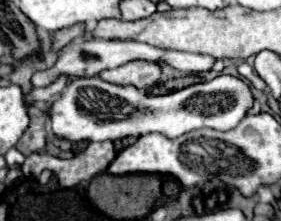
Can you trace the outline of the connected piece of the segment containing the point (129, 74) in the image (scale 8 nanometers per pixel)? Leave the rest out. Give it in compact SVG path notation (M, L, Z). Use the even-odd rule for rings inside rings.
M130 61L116 69L106 69L100 77L116 85L134 85L138 89L148 89L160 81L162 69L154 61Z

